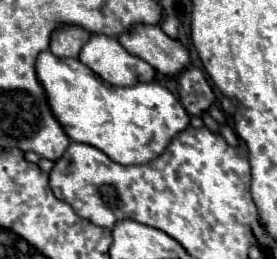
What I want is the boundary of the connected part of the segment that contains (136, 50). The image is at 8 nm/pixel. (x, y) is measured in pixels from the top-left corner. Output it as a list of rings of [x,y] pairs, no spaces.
[[[133,24],[117,40],[129,54],[149,62],[157,72],[177,74],[189,64],[187,48],[179,40],[169,38],[159,26]]]

